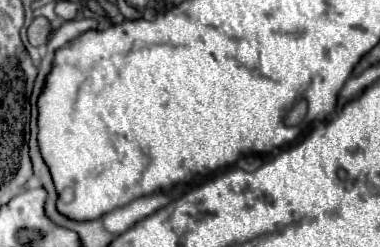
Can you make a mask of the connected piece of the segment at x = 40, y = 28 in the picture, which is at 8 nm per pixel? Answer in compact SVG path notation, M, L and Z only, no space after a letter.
M36 17L32 21L32 25L28 27L28 39L30 39L30 43L36 45L36 47L46 45L50 29L52 29L52 25L50 25L50 21L46 17Z

